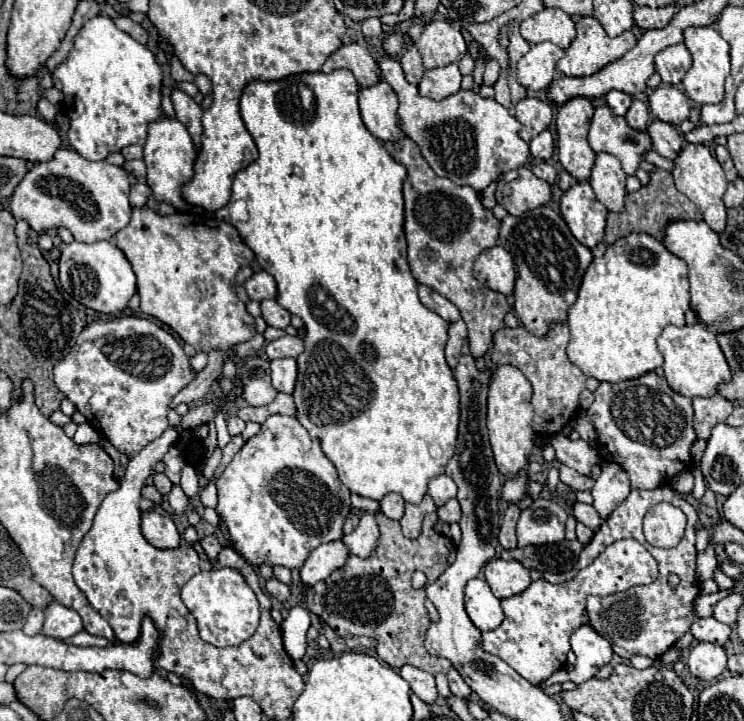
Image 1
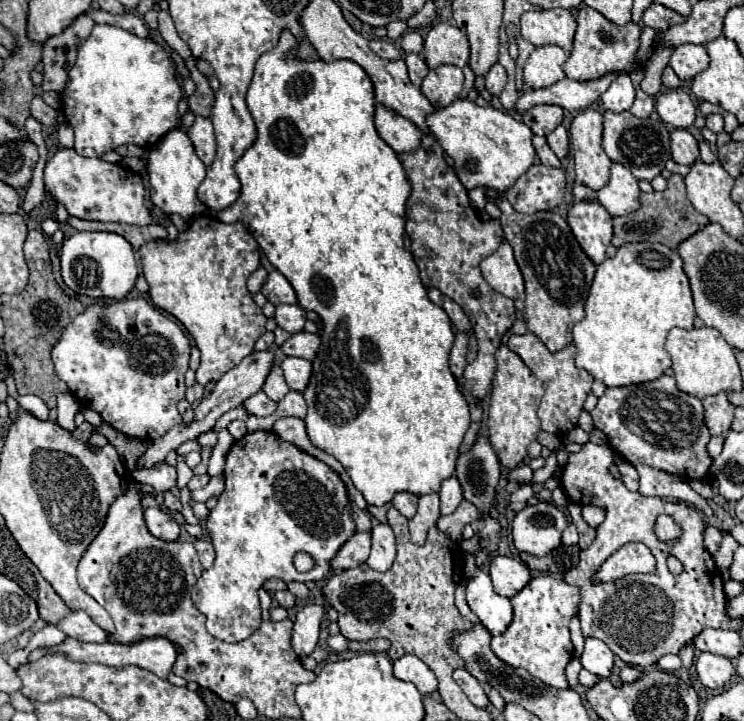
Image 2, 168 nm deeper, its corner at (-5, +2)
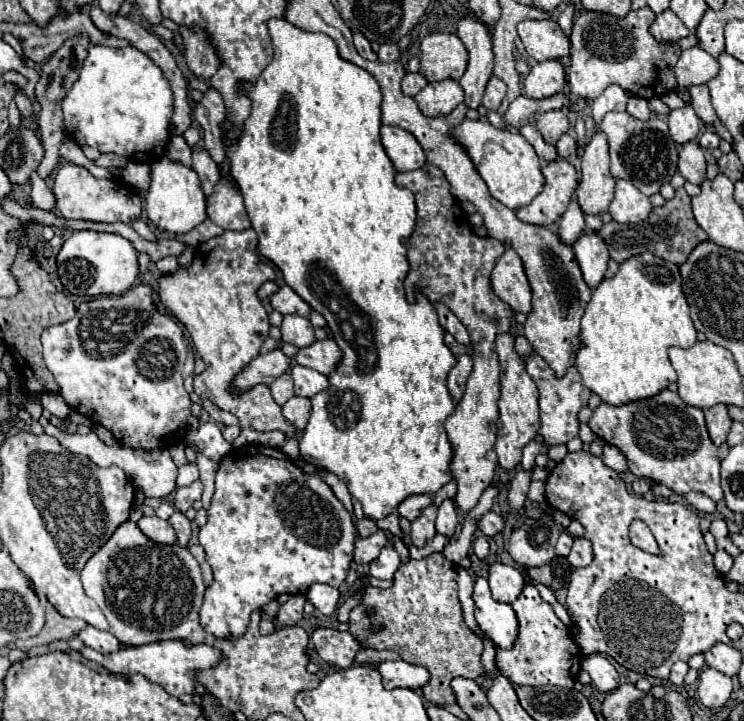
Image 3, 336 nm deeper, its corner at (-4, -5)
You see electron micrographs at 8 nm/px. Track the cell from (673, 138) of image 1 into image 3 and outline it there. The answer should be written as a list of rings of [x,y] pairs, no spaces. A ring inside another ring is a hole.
[[[687,142],[679,146],[679,174],[693,182],[701,184],[705,180],[705,156],[697,142]]]

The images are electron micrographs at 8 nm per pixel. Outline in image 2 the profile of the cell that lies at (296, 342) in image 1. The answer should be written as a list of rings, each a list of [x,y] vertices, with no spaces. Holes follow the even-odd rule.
[[[302,331],[302,333],[292,335],[280,349],[284,355],[294,355],[294,357],[302,357],[302,359],[312,361],[318,351],[318,345],[320,345],[320,335]]]

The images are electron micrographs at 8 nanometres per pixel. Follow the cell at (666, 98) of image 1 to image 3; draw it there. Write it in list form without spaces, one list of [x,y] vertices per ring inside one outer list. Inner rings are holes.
[[[691,106],[673,110],[667,116],[667,120],[669,120],[671,138],[677,144],[685,144],[685,142],[691,142],[691,140],[697,138],[697,134],[699,134],[699,116],[695,114],[695,110]]]

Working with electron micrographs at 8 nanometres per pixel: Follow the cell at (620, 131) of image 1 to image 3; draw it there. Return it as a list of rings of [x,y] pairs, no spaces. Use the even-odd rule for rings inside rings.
[[[609,112],[605,114],[599,130],[607,134],[609,152],[611,152],[611,174],[613,178],[629,180],[645,196],[653,196],[661,190],[663,184],[671,180],[677,172],[677,146],[669,136],[667,122],[663,118],[649,118],[647,122],[629,116],[627,112]],[[647,126],[647,138],[645,138]]]

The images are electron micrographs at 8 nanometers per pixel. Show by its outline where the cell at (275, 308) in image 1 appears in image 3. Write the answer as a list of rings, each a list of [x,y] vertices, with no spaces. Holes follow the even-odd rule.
[[[289,314],[283,318],[281,334],[283,334],[283,342],[295,344],[297,348],[305,348],[315,342],[315,330],[309,324],[309,318],[297,314]]]

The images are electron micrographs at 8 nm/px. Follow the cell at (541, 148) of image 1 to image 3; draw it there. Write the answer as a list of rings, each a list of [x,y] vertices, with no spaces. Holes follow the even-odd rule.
[[[563,134],[563,136],[559,138],[559,142],[557,142],[557,152],[559,152],[561,158],[569,158],[571,154],[575,154],[575,152],[577,152],[577,142],[575,142],[575,138],[569,136],[569,134]]]

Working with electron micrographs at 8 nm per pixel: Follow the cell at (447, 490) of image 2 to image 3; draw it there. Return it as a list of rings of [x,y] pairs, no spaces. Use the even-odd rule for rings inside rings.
[[[445,500],[439,506],[439,512],[437,512],[437,522],[435,522],[437,534],[455,536],[457,534],[457,524],[459,524],[459,518],[457,518],[455,504],[453,504],[453,500]]]

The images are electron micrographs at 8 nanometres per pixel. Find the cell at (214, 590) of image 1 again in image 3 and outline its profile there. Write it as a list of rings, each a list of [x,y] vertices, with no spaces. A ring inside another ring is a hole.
[[[251,444],[251,446],[243,446],[237,450],[231,450],[219,464],[217,470],[217,478],[215,478],[215,494],[211,498],[211,508],[207,510],[207,524],[199,530],[199,544],[205,550],[205,558],[207,564],[213,570],[213,584],[205,590],[205,602],[201,606],[201,626],[215,634],[217,638],[237,638],[241,634],[245,634],[247,624],[249,624],[249,616],[253,610],[261,610],[265,604],[269,604],[271,600],[275,600],[279,594],[305,594],[309,590],[311,584],[321,582],[321,584],[329,584],[329,586],[341,586],[343,580],[347,578],[347,570],[349,564],[353,560],[353,548],[355,548],[355,524],[351,520],[351,514],[345,510],[345,506],[341,504],[341,500],[333,494],[333,490],[317,476],[317,474],[307,474],[303,472],[299,466],[295,466],[287,454],[283,454],[277,448],[269,448],[269,446],[261,446],[261,444]]]

